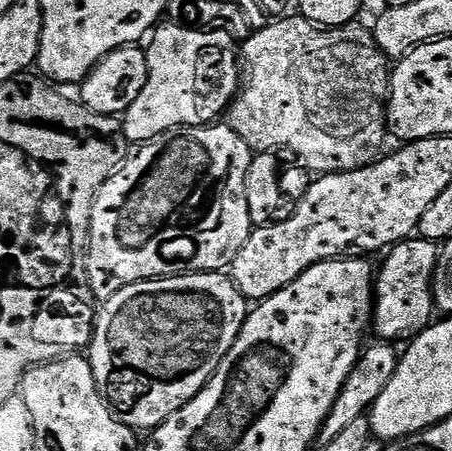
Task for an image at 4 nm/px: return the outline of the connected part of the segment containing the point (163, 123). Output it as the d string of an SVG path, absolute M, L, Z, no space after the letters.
M170 21L154 28L145 47L145 89L137 93L137 101L129 105L121 119L128 144L149 143L175 127L214 124L218 120L215 118L230 108L241 87L241 63L233 52L223 51L223 42L224 36L218 31L180 27Z

